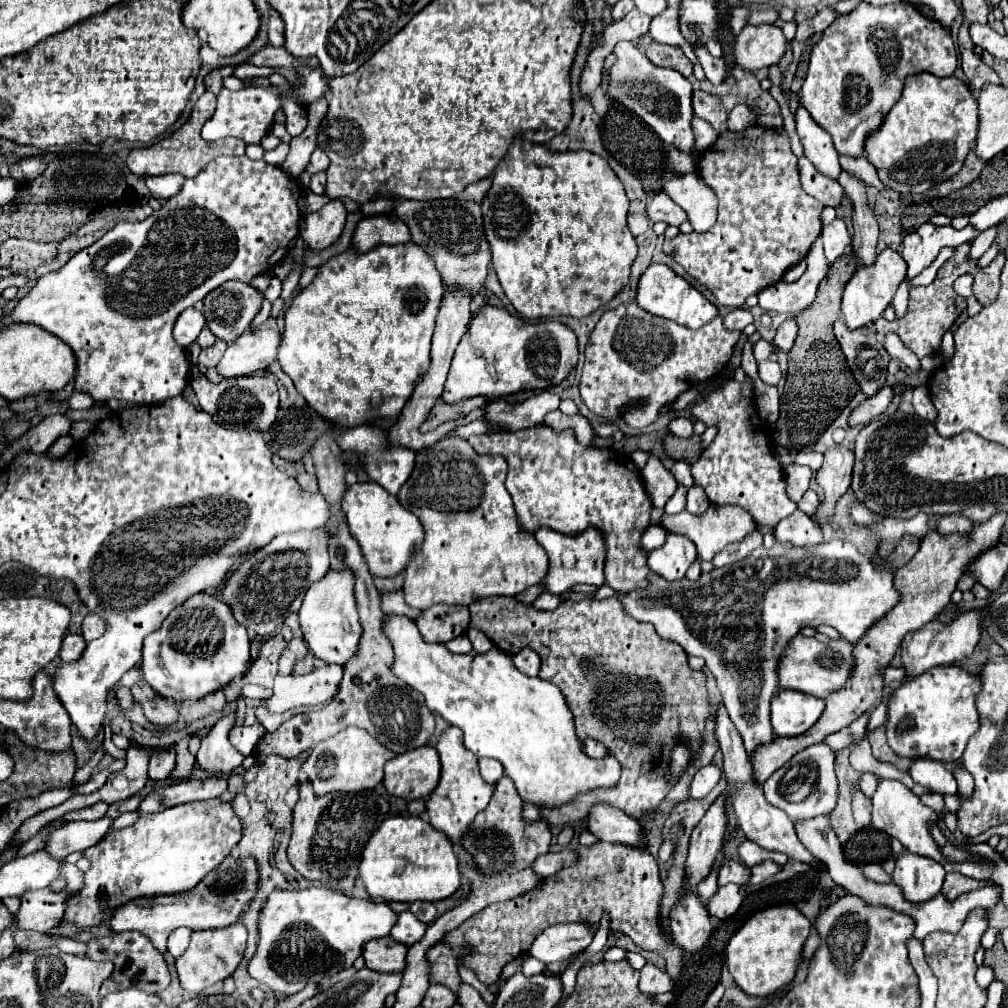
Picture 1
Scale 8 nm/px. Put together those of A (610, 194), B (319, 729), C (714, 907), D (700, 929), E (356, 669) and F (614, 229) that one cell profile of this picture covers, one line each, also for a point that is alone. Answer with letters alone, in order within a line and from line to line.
A F
B E
C
D

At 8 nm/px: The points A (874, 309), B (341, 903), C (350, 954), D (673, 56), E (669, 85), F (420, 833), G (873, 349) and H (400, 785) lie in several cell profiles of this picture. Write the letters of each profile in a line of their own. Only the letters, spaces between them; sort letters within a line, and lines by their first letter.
A
B C
D
E
F
G
H

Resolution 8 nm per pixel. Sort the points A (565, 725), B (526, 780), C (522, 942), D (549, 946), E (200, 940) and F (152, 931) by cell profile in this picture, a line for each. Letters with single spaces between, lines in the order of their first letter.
A B
C
D
E
F

